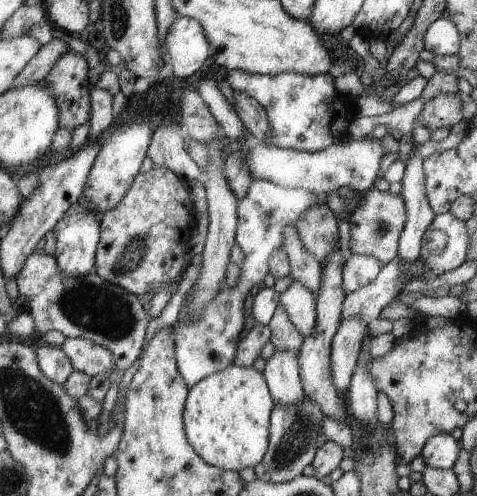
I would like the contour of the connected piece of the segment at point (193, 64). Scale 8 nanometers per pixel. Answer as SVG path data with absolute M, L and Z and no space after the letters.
M179 16L163 42L165 58L172 64L174 76L186 80L202 68L211 53L201 22Z

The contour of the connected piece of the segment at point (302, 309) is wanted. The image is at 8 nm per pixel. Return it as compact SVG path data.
M296 279L280 294L279 304L303 337L316 324L315 302L315 294Z

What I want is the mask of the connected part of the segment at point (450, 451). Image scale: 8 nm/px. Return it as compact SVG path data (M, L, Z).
M440 433L429 438L421 450L425 466L433 469L452 469L460 452L459 444L451 433Z

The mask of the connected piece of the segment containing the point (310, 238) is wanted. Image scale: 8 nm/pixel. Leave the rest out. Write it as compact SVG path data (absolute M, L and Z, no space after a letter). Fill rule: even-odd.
M324 203L310 208L295 226L306 250L320 262L323 262L334 249L338 249L338 221Z

